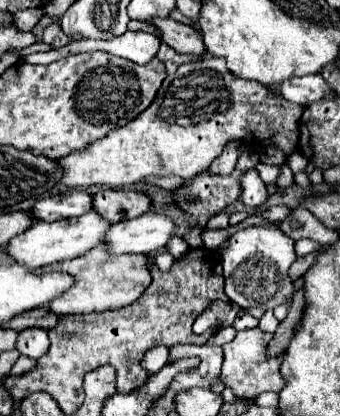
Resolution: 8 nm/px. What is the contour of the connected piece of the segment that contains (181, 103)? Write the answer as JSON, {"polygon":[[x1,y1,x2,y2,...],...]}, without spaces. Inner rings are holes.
{"polygon":[[203,58,199,62,189,62,177,68,175,74,169,74,157,98,151,106,141,112,135,120,127,122,121,128,109,130,103,138,91,142,83,150,75,150,65,158,57,160,63,170,61,184,69,188,87,188,87,186,105,186,105,188,119,188,127,184,135,184,145,176,179,176,179,178,193,178,201,170,209,168,211,162,221,154,223,146,231,140,241,140,249,146,277,146,285,154,295,150,299,138,299,118,303,114,303,106,285,102,279,92,269,92,259,82,249,82,245,78,237,78,229,74,225,66,225,58]]}

